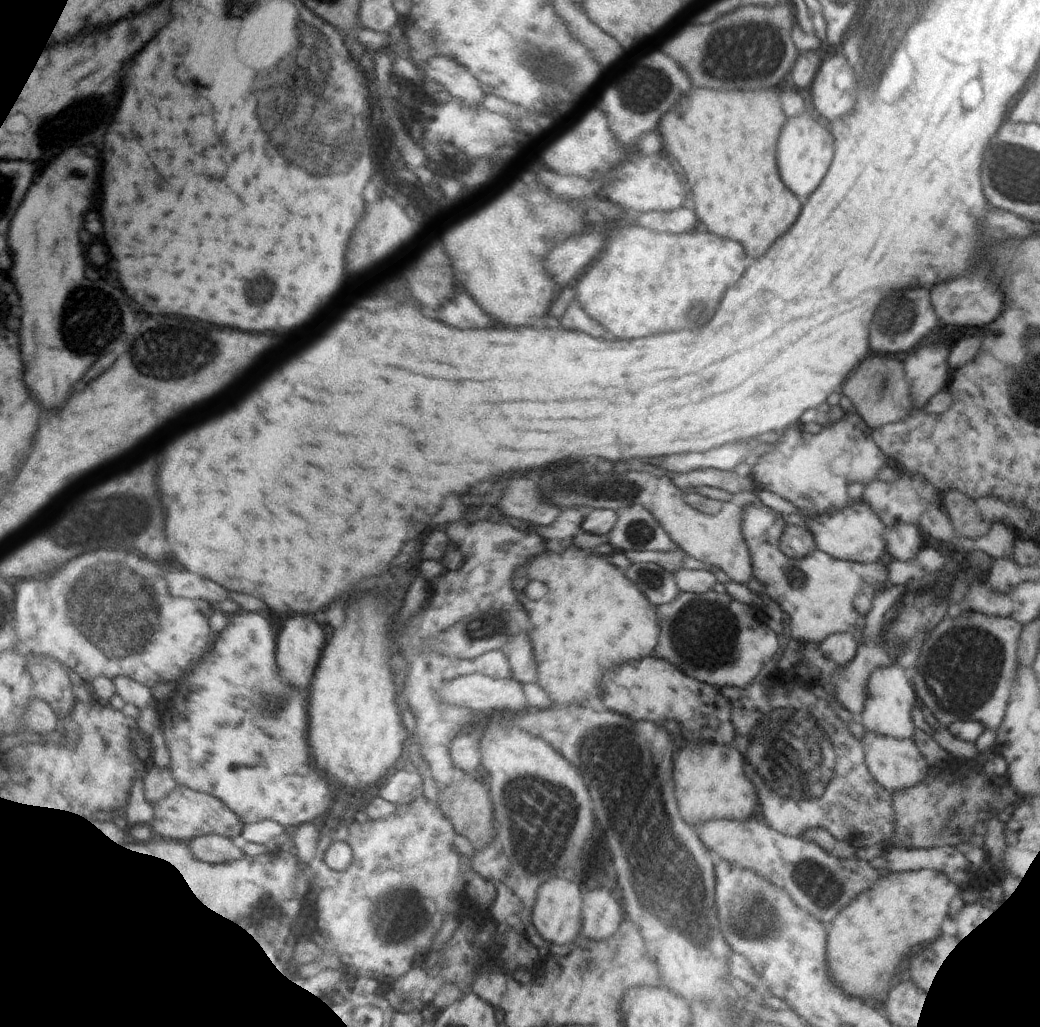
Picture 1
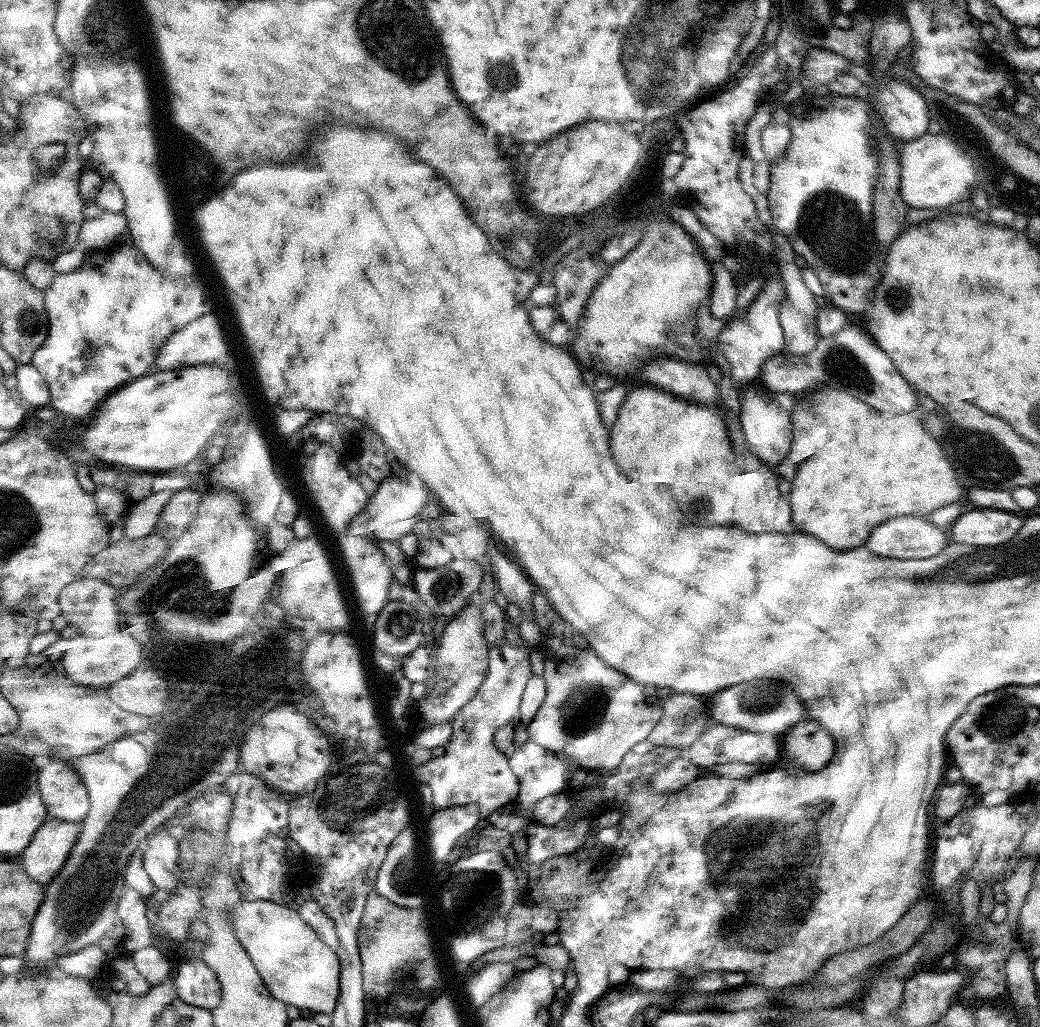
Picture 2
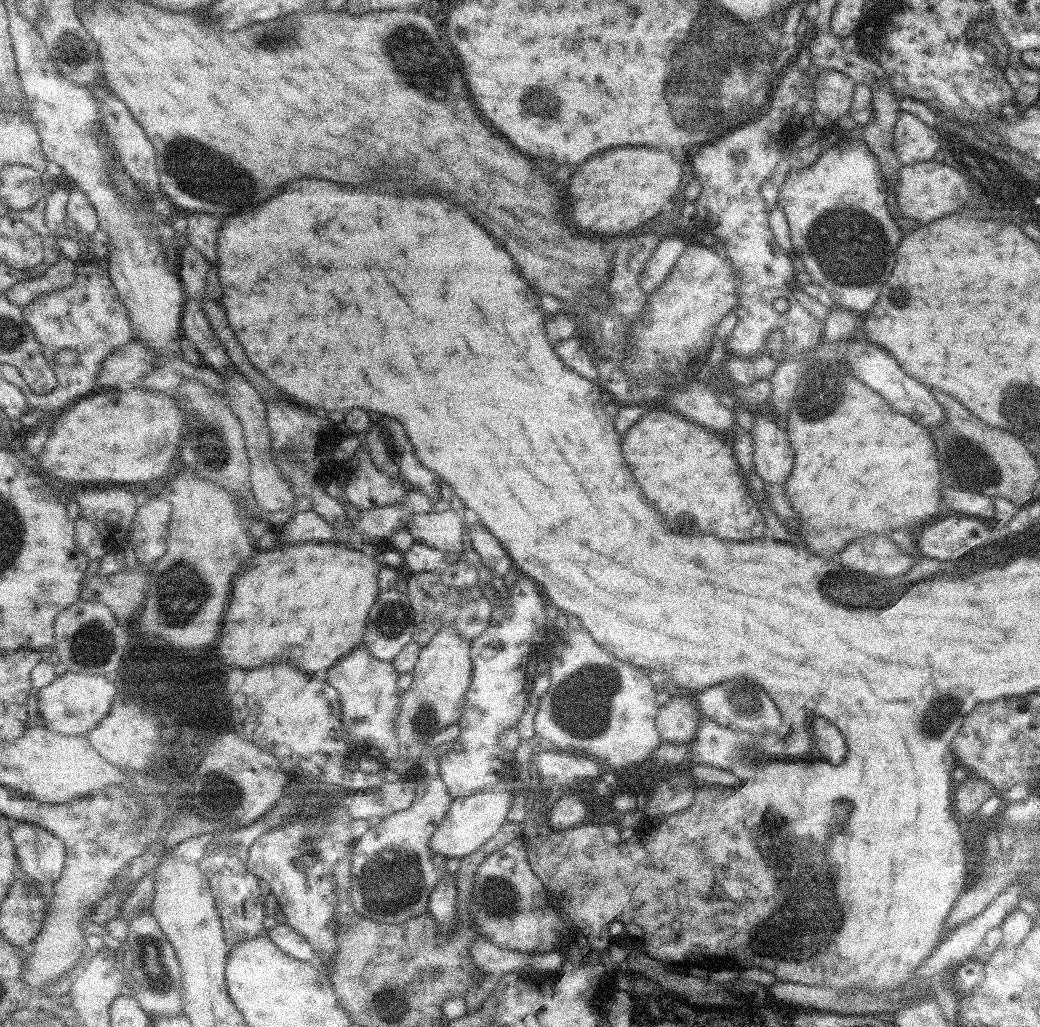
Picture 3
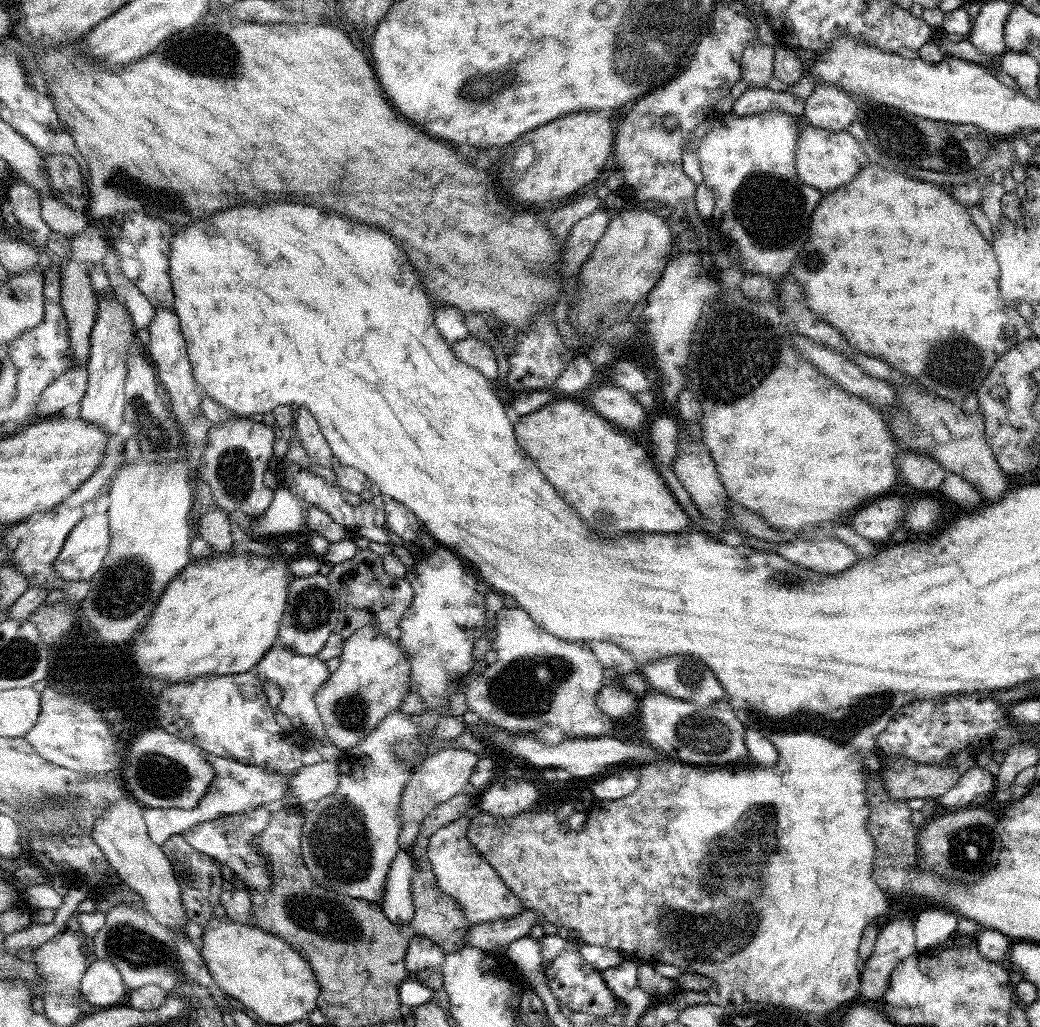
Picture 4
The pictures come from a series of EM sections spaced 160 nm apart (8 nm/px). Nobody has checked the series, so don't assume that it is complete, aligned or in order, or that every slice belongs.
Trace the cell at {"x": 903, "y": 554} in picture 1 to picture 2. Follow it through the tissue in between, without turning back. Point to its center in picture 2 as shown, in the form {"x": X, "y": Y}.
{"x": 551, "y": 810}

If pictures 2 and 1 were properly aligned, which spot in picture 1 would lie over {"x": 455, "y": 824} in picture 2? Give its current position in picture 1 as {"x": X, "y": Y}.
{"x": 881, "y": 632}

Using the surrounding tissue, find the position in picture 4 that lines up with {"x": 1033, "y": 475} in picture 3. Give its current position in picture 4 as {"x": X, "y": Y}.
{"x": 971, "y": 440}

